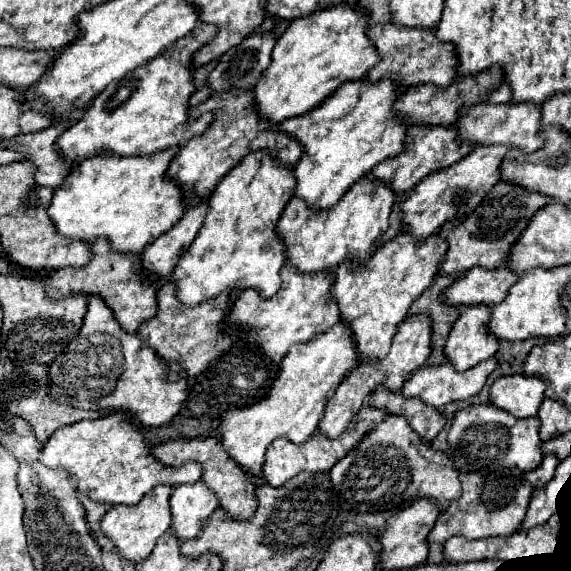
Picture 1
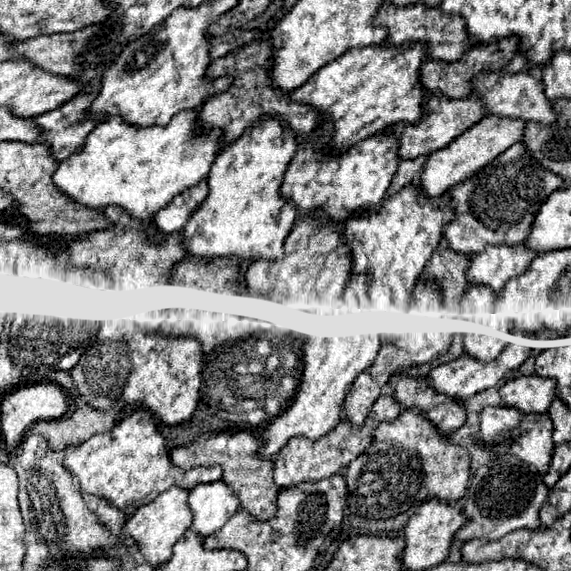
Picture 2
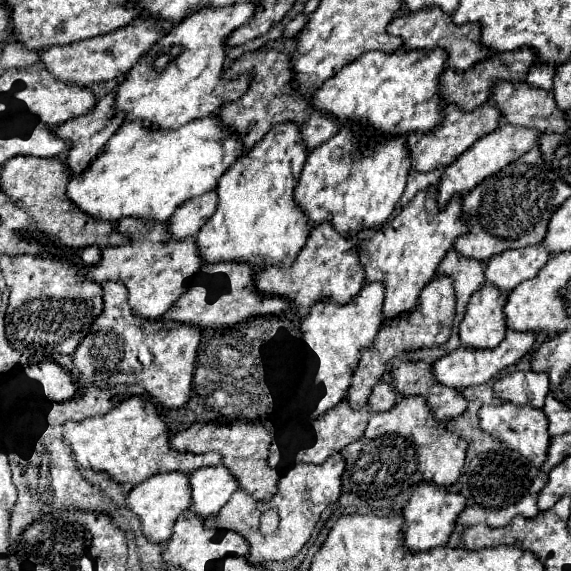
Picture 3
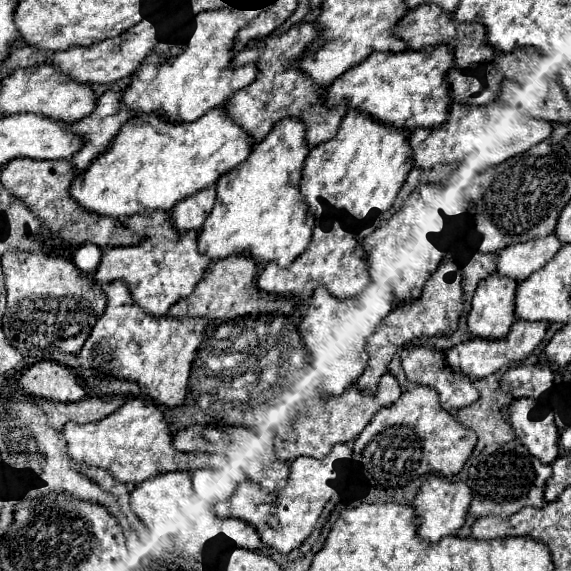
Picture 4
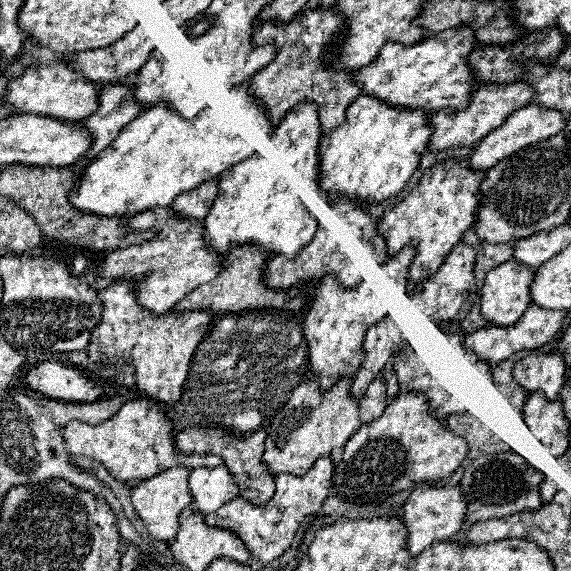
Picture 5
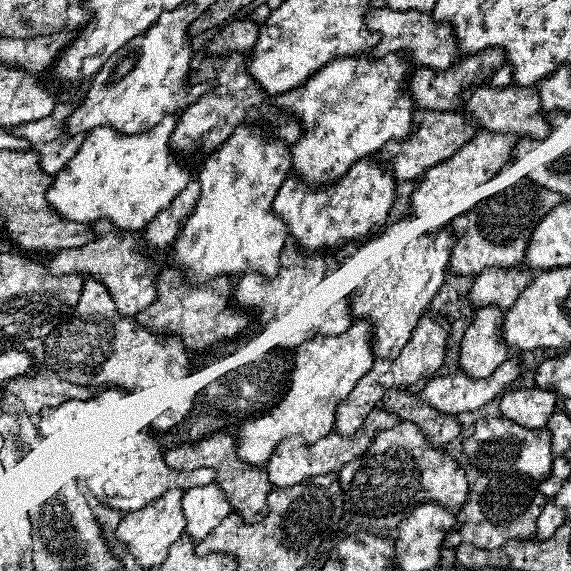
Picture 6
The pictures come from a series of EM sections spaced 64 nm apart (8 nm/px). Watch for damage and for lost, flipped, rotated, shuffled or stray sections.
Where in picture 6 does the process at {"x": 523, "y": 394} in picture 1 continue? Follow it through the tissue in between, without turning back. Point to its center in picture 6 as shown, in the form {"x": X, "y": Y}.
{"x": 530, "y": 409}

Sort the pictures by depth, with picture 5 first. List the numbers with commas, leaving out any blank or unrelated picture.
5, 4, 3, 2, 6, 1

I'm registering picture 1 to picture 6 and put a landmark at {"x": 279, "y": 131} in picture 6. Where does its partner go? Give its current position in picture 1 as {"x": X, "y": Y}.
{"x": 290, "y": 148}

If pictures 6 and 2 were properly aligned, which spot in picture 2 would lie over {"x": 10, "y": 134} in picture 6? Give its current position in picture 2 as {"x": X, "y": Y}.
{"x": 10, "y": 128}

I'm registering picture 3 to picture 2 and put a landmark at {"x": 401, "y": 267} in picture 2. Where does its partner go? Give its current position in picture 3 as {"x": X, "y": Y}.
{"x": 407, "y": 284}

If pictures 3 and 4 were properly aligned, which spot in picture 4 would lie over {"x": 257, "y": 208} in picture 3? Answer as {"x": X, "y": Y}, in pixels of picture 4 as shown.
{"x": 253, "y": 212}

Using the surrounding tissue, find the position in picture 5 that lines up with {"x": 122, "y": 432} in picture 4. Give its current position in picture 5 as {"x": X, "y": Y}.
{"x": 118, "y": 435}

